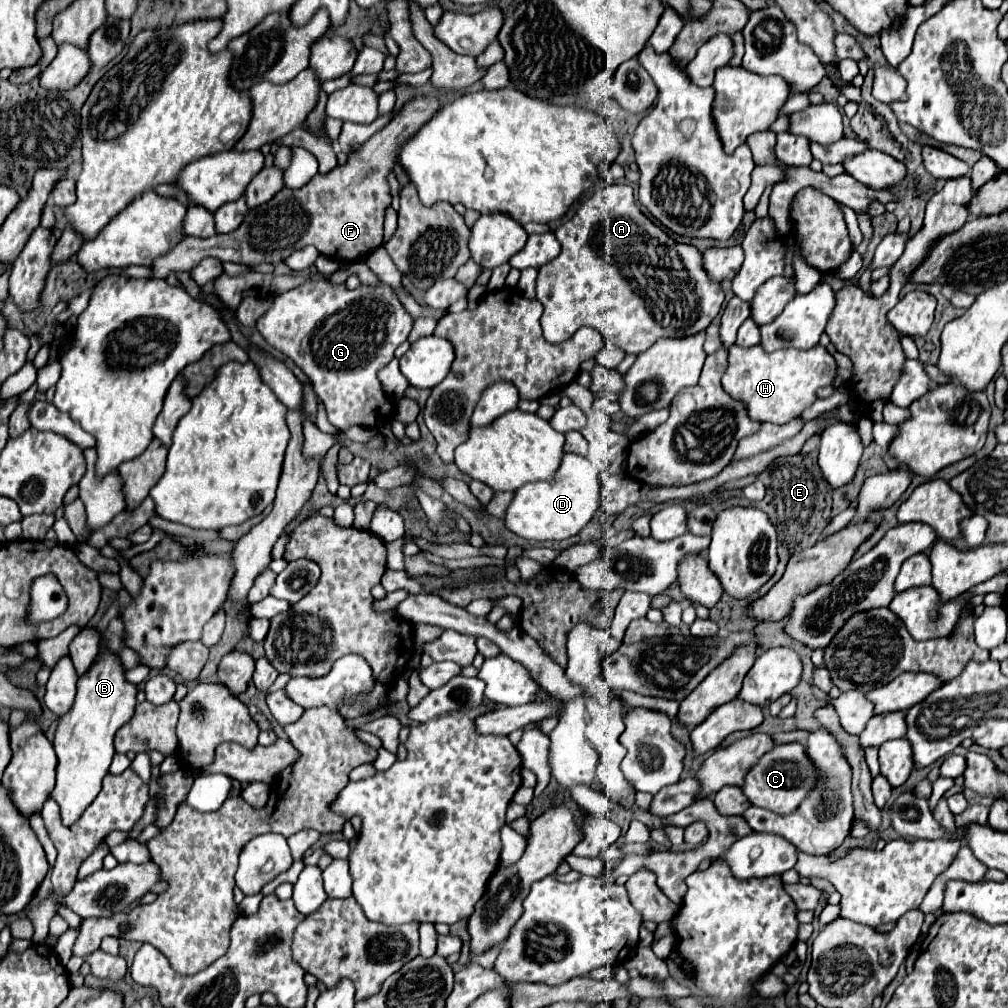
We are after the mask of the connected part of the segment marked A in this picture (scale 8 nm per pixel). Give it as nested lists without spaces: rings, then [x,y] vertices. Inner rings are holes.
[[[615,183],[597,191],[555,231],[555,237],[561,243],[561,253],[545,263],[537,275],[537,299],[545,307],[541,327],[545,339],[551,343],[561,343],[579,327],[591,325],[601,331],[607,343],[625,353],[641,353],[659,337],[687,337],[703,331],[721,309],[725,297],[723,289],[705,275],[697,247],[675,243],[649,217],[645,217],[635,203],[631,185]]]

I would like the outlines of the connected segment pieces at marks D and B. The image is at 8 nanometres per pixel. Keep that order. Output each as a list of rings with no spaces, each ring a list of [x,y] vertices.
[[[565,453],[553,483],[537,481],[515,491],[515,499],[511,501],[505,517],[507,527],[517,535],[535,541],[561,541],[577,535],[599,509],[603,469],[605,465],[599,459],[583,457],[579,453]]]
[[[101,649],[93,667],[85,671],[85,675],[77,681],[77,697],[69,713],[59,719],[55,731],[55,753],[59,759],[57,765],[57,785],[51,791],[51,797],[61,807],[61,819],[65,825],[73,825],[85,807],[97,797],[101,791],[101,781],[113,761],[113,737],[119,727],[123,727],[135,711],[137,685],[125,679],[125,667],[121,667],[121,659],[117,653],[109,649]]]

